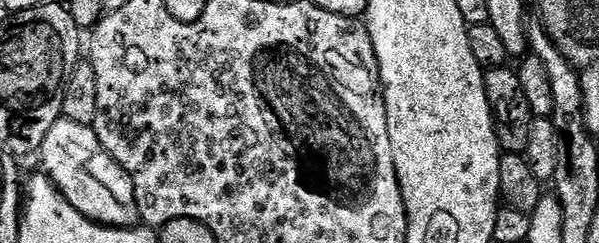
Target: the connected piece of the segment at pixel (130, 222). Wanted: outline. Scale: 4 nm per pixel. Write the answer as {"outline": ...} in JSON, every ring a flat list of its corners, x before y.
{"outline":[[60,118,53,129,49,129,43,146,37,152,38,158,43,158,42,170,66,203,86,220,104,227,136,226,139,207,135,203,135,187,131,184,131,176,118,163,109,162,106,151,87,144,95,142,95,132,90,126]]}

